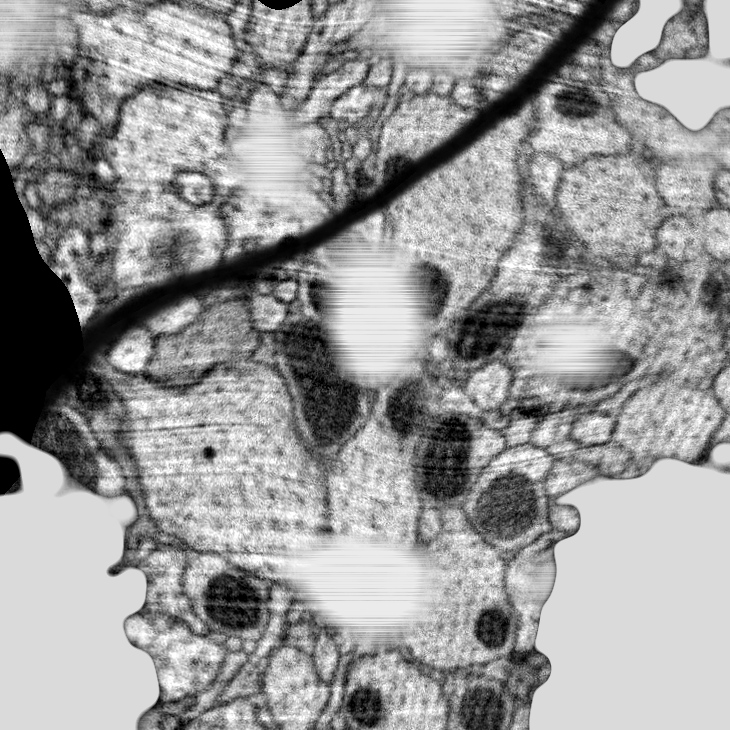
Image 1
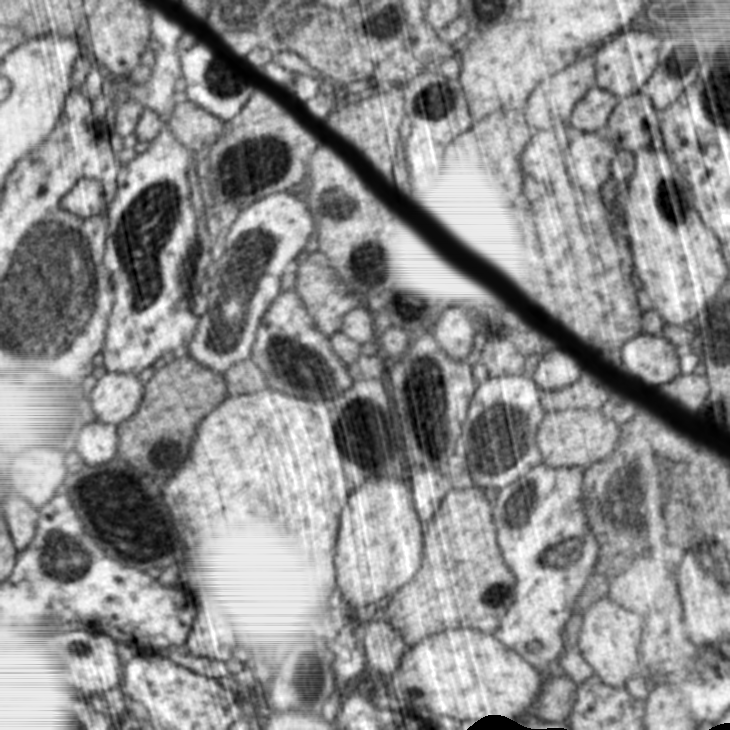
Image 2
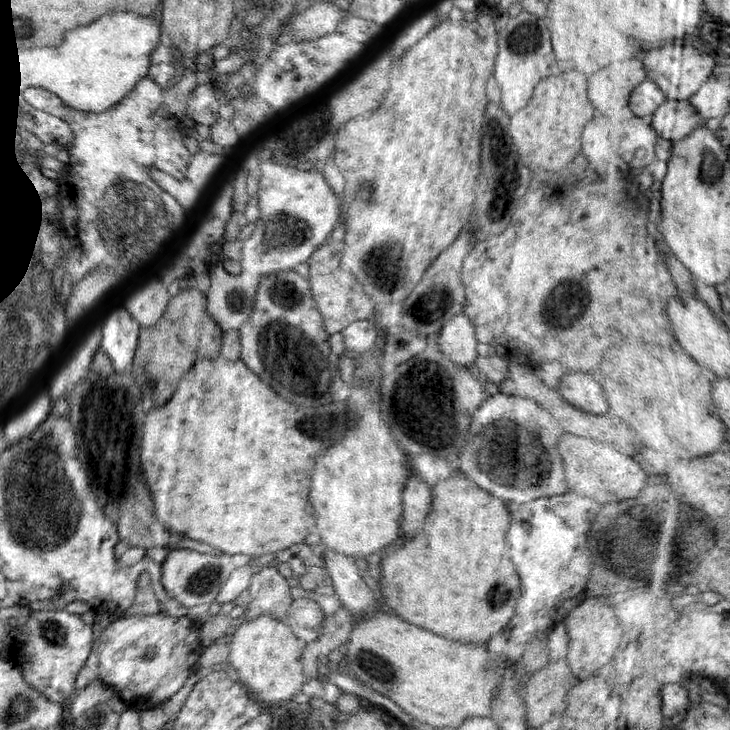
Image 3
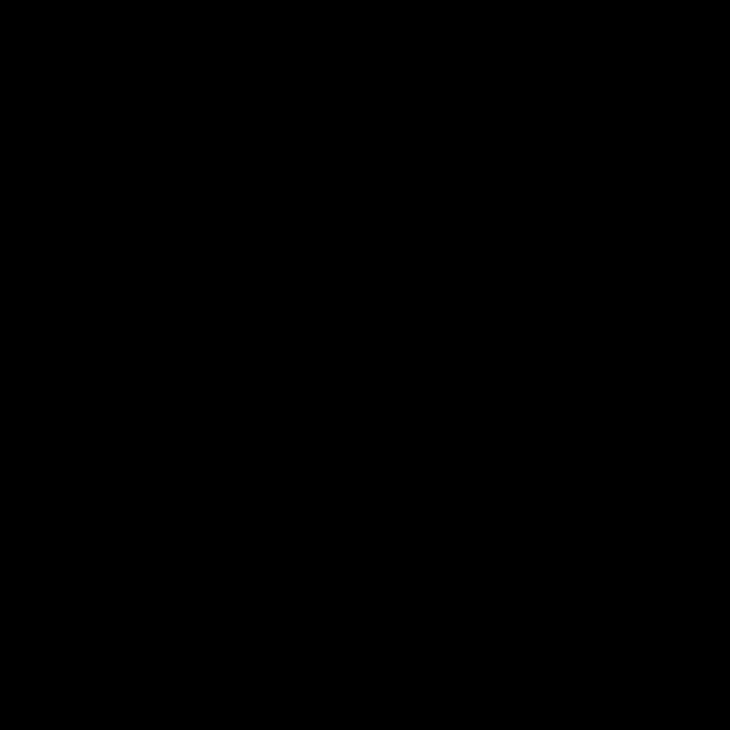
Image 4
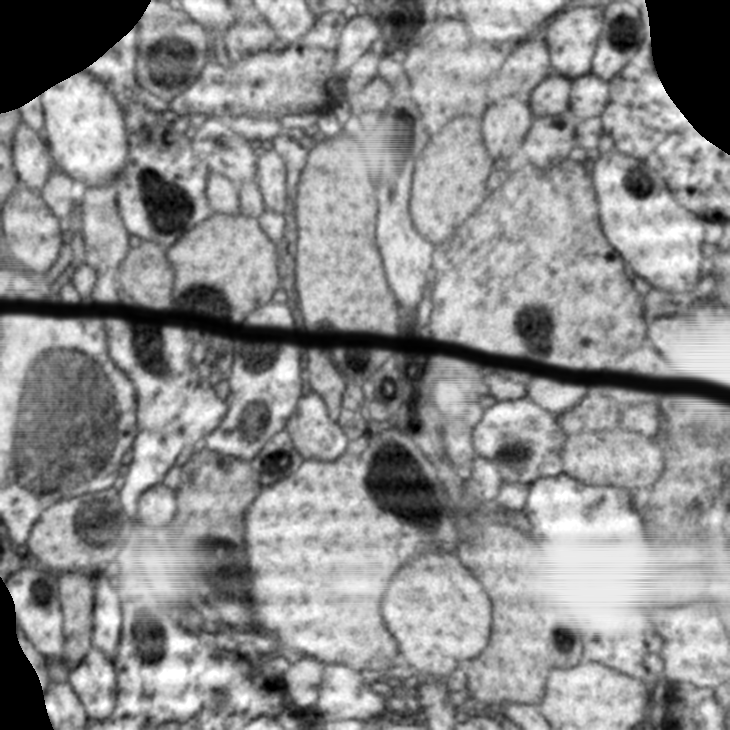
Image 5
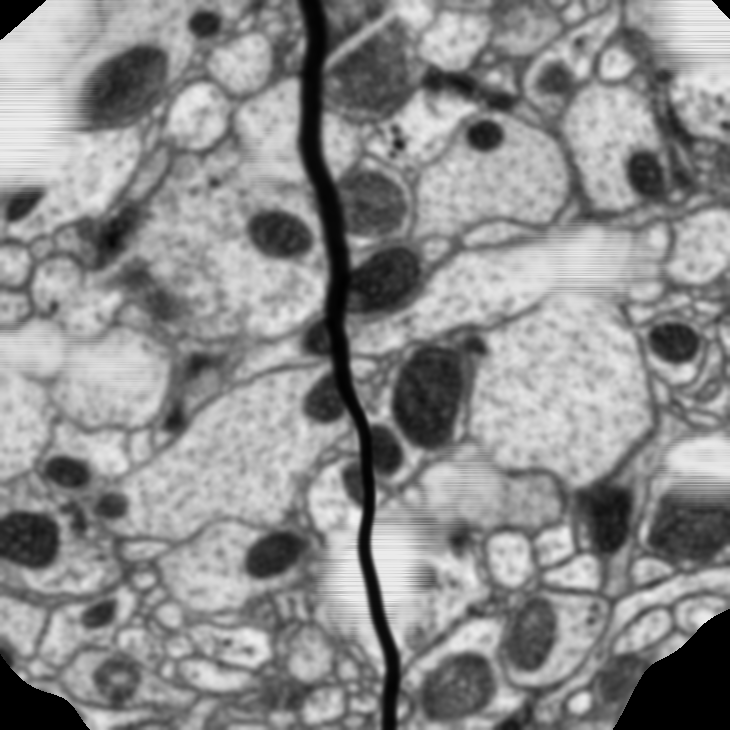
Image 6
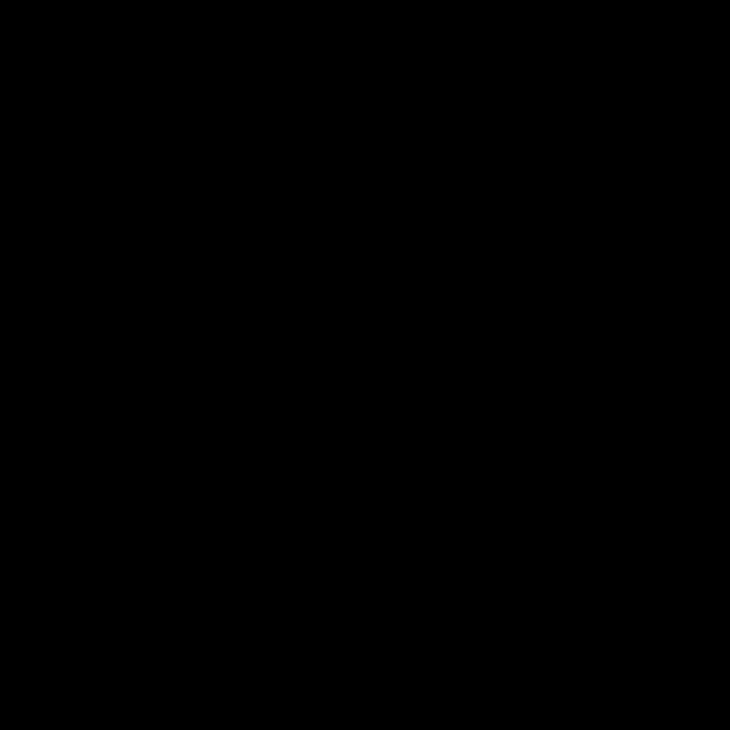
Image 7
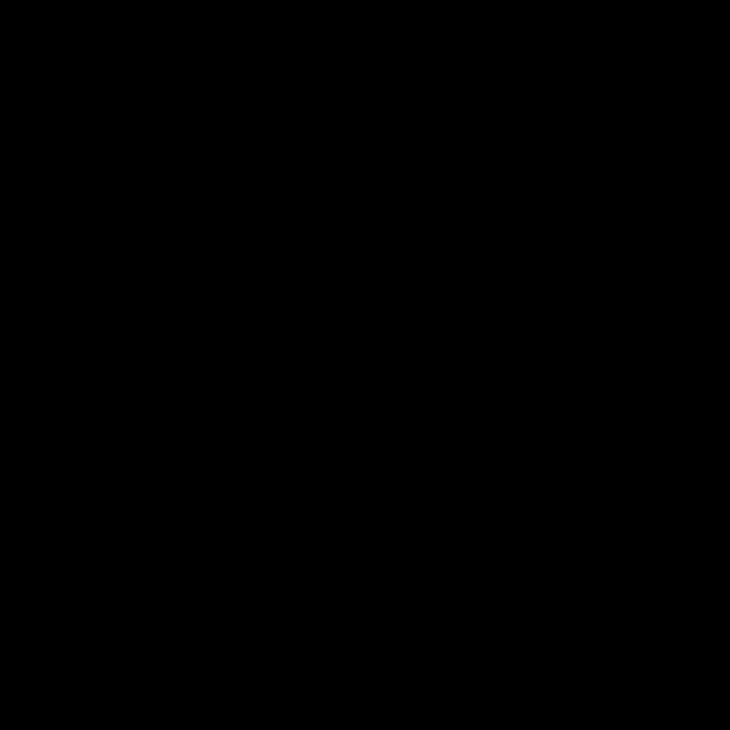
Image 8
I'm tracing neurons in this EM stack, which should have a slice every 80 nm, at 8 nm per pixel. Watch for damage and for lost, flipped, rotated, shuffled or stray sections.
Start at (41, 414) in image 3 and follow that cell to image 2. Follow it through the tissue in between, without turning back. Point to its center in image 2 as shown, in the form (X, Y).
(19, 514)

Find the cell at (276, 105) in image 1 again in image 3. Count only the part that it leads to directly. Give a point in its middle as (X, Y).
(204, 104)

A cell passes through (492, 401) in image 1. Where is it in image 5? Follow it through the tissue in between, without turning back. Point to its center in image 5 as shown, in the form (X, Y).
(448, 398)

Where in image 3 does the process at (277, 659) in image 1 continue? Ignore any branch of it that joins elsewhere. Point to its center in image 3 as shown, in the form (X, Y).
(265, 650)

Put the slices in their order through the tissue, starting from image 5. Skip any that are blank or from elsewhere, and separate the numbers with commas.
5, 2, 3, 6, 1

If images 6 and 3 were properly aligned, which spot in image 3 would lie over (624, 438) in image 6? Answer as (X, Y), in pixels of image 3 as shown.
(152, 488)

